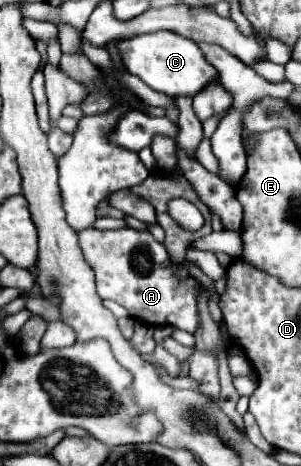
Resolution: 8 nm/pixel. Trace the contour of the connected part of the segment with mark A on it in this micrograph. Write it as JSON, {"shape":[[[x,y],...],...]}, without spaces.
{"shape":[[[131,227],[115,231],[85,229],[79,233],[79,245],[87,263],[95,271],[97,293],[103,299],[113,299],[123,305],[133,319],[149,325],[173,325],[187,333],[195,333],[201,325],[199,295],[203,287],[199,281],[181,281],[167,249],[153,239],[149,231],[135,231]]]}

